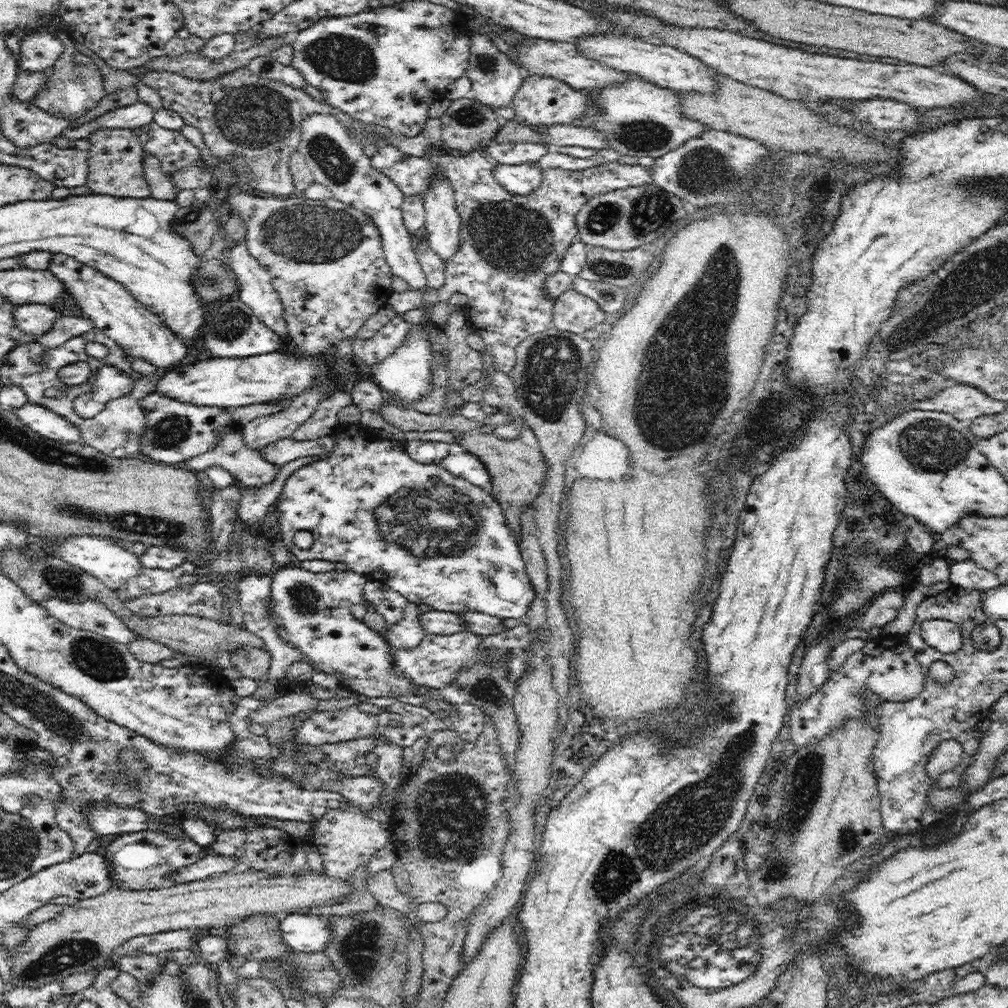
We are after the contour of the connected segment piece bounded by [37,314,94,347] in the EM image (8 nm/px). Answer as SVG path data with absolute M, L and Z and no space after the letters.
M82 314L58 315L52 326L38 336L37 340L44 347L53 347L64 344L69 338L88 332L94 327L92 320Z

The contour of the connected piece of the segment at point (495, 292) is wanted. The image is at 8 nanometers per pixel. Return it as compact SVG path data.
M378 144L378 152L371 157L374 168L388 175L396 183L404 196L423 196L429 176L438 170L444 171L446 177L452 181L455 191L456 208L461 216L459 228L459 243L452 257L445 260L445 277L441 287L434 288L427 284L422 288L410 287L406 292L393 292L387 304L399 315L423 308L426 304L431 306L437 302L449 301L454 292L461 292L468 297L468 316L478 328L478 334L485 342L485 348L492 353L496 370L509 373L515 365L515 348L529 334L542 332L551 326L553 317L553 300L544 298L542 287L544 278L559 269L561 256L566 247L578 240L575 227L575 214L582 204L594 195L606 194L617 189L630 188L641 184L652 183L649 168L639 164L627 165L618 161L607 162L583 170L564 170L561 168L543 171L540 188L529 196L510 195L492 176L491 170L497 163L487 151L477 149L465 153L454 151L436 152L433 159L425 154L420 157L402 154L393 146Z

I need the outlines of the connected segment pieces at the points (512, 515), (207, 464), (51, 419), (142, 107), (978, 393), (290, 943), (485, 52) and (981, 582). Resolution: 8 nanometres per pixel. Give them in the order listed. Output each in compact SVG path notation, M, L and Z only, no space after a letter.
M478 429L457 434L454 442L460 448L464 448L466 453L470 453L480 460L489 474L492 496L502 507L510 529L518 536L518 530L520 530L518 518L521 510L528 504L534 504L534 500L542 488L546 466L542 454L536 448L524 444L520 436L503 439L494 432L482 432Z
M224 428L213 446L214 448L212 448L212 450L204 452L204 454L198 454L198 456L192 456L190 460L184 461L178 466L183 465L186 469L194 471L201 476L203 476L203 473L208 468L218 466L230 472L236 481L243 483L248 486L248 488L266 486L266 484L270 484L270 482L276 478L279 470L276 469L274 465L264 461L259 450L251 448L251 446L246 443L246 439L244 439L240 429L235 431Z
M28 402L11 412L40 436L66 443L80 441L80 432L72 422L40 404Z
M138 101L128 106L117 107L107 111L88 122L88 124L77 128L68 128L61 133L61 136L76 140L85 138L88 133L91 133L98 127L133 129L152 121L154 113L155 110L152 104Z
M954 382L932 401L918 404L918 409L942 412L958 421L970 423L985 415L999 414L1007 408L1006 405L1007 402L987 396L980 388Z
M292 913L281 916L279 928L283 943L293 951L324 950L330 940L326 916Z
M466 28L470 40L469 59L466 73L471 82L471 97L480 104L489 106L496 113L504 106L512 105L512 100L525 77L520 67L512 63L509 56L495 47L489 34L478 33L476 30Z
M970 558L960 562L954 561L949 565L949 578L954 585L986 591L999 584L998 577L991 570Z

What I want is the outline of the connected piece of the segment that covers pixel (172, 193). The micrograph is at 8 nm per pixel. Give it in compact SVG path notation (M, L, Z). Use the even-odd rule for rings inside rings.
M144 153L142 159L143 177L148 183L150 197L157 200L175 200L177 191L170 175L164 172L160 159L152 153Z

